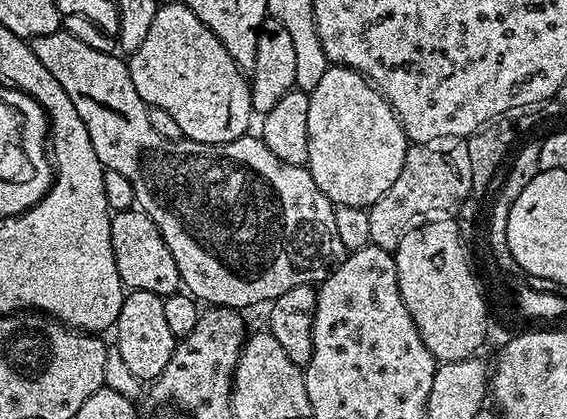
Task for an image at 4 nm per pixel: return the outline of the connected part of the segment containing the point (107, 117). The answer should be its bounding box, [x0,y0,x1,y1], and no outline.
[30,28,346,308]

